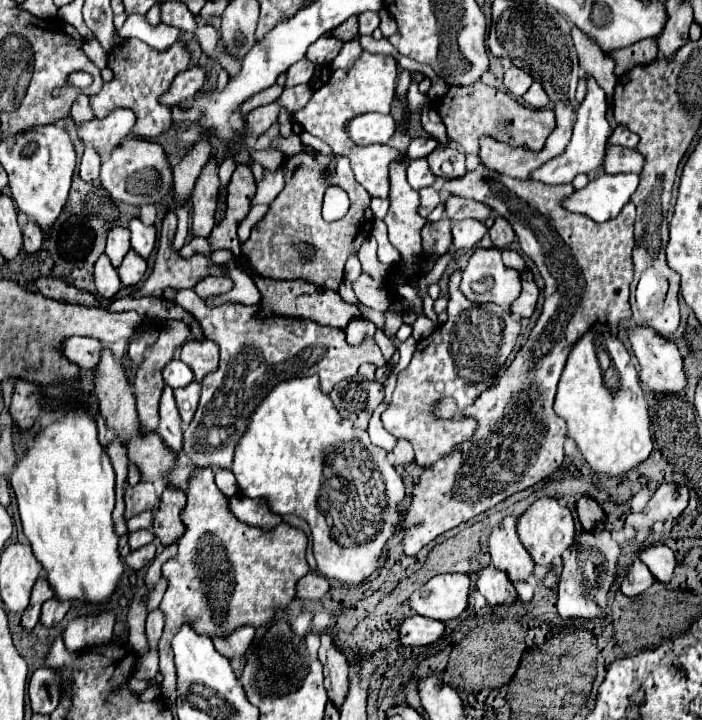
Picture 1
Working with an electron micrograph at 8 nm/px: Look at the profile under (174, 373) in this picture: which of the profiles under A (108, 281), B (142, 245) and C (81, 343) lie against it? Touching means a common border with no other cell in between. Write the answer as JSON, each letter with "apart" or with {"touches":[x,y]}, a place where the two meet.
{"A":"apart","B":"apart","C":"apart"}

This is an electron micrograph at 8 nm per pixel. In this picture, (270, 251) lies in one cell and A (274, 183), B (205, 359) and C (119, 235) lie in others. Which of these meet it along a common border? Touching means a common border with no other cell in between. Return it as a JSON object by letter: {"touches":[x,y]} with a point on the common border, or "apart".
{"A":{"touches":[283,187]},"B":"apart","C":"apart"}

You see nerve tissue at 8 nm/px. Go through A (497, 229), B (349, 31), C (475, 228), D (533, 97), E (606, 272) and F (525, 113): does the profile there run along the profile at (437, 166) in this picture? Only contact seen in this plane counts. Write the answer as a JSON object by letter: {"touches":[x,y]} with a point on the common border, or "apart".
{"A":"apart","B":"apart","C":"apart","D":"apart","E":{"touches":[457,177]},"F":{"touches":[458,147]}}

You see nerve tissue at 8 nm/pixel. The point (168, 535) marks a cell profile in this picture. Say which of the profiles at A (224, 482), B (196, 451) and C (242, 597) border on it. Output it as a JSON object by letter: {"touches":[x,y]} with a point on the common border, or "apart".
{"A":"apart","B":"apart","C":{"touches":[180,516]}}

